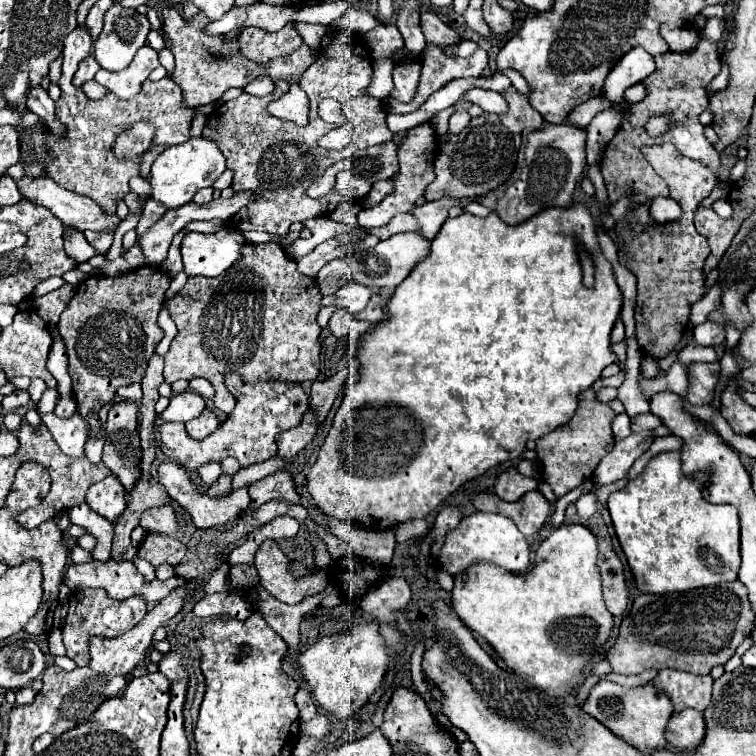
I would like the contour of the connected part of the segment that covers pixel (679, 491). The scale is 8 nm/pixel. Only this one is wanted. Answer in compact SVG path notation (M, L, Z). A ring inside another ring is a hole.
M678 451L656 455L646 469L626 485L626 489L614 491L606 505L638 591L664 595L738 579L741 564L738 511L732 505L708 503L702 497L702 485L684 477Z

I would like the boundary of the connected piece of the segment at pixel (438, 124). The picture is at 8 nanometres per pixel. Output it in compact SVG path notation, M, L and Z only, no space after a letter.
M452 105L452 107L444 109L444 111L438 111L438 113L430 119L430 125L432 125L432 129L434 129L438 135L446 135L446 133L448 133L448 119L450 119L450 115L452 115L456 109L458 109L458 107Z

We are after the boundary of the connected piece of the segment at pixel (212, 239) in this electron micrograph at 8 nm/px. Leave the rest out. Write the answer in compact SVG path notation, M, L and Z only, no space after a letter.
M222 229L214 235L188 233L180 245L186 275L218 277L240 259L244 237L234 229Z

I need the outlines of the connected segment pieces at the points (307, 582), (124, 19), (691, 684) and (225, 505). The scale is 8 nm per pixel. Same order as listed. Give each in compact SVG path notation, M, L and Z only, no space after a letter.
M264 541L258 547L254 565L260 575L260 585L288 605L296 605L308 595L318 595L328 585L326 571L316 571L314 575L294 579L288 569L290 559L282 553L276 541Z
M110 7L104 15L104 29L94 43L94 57L100 67L120 71L130 65L134 53L146 43L150 23L134 9Z
M668 669L660 673L654 683L666 691L674 703L674 711L684 711L684 709L696 709L704 711L710 695L712 695L712 675L694 675L694 673L684 673L684 671L674 671Z
M164 461L158 465L158 481L166 487L168 495L180 505L184 507L194 519L192 523L196 525L196 529L208 529L208 527L220 527L220 525L226 525L228 521L236 519L238 515L242 515L246 509L248 509L248 503L250 503L250 497L248 497L248 485L232 491L230 495L226 497L220 497L220 499L214 499L214 497L208 497L208 495L202 495L194 489L194 485L190 483L186 471L178 465L178 463L172 463L172 461Z

